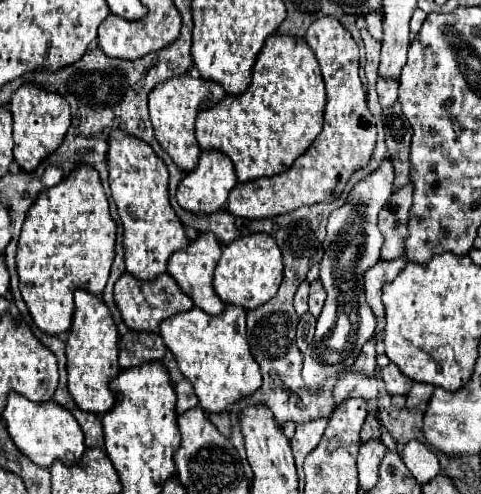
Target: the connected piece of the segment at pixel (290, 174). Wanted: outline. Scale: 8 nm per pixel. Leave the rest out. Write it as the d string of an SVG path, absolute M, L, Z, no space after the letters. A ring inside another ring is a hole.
M334 17L316 19L304 39L314 51L326 83L328 103L324 111L324 129L312 147L300 155L288 171L254 179L250 183L238 183L230 191L226 205L226 209L236 217L266 219L294 211L302 205L334 201L344 191L350 175L364 169L372 159L376 145L376 119L366 105L366 93L358 75L358 45Z

